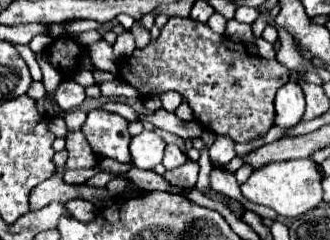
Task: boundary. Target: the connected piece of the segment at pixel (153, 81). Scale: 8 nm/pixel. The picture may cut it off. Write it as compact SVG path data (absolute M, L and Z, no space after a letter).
M179 16L169 18L169 24L161 28L157 40L151 40L145 48L137 48L121 64L121 70L115 74L101 72L91 64L89 56L85 56L81 68L91 70L97 80L121 78L131 84L141 98L175 90L191 106L195 120L201 122L203 128L231 136L235 142L251 142L267 134L275 120L275 92L291 80L291 72L277 60L251 56L245 44L215 34L203 22Z

